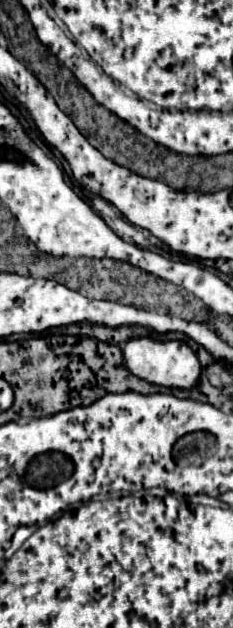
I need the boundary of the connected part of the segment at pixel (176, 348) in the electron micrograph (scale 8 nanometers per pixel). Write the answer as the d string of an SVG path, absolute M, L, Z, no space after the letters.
M151 336L143 338L131 338L123 346L123 362L125 368L131 370L141 380L147 380L151 384L159 384L165 388L183 388L189 390L197 384L199 374L201 374L201 364L195 356L195 352L179 340L157 340Z

